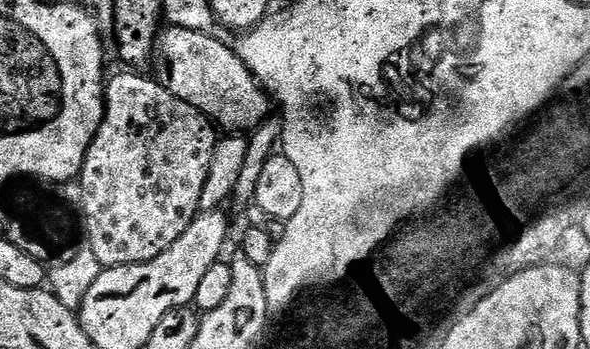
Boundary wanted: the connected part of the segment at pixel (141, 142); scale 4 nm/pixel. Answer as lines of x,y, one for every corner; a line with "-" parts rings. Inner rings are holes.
138,71
126,72
130,73
118,73
105,82
106,115
88,147
80,174
84,237
103,269
148,263
156,255
164,255
188,231
200,212
200,195
208,179
212,151
220,140
214,122
196,111
192,103
172,95
161,80
141,77

